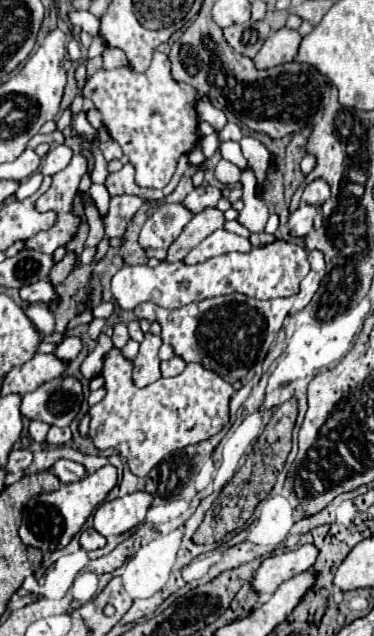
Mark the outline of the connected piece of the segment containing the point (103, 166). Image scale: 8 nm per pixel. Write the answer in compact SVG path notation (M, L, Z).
M85 142L85 148L89 148L93 154L95 154L95 172L91 172L91 178L93 178L93 182L95 184L103 184L105 182L105 178L107 178L107 162L105 162L105 158L103 158L103 154L101 154L101 150L97 148L97 144L93 142L93 144L87 144Z

